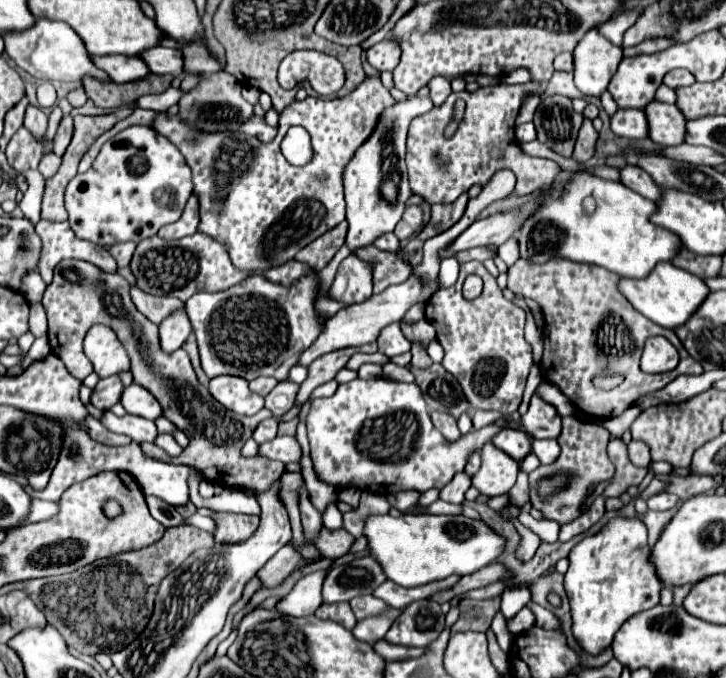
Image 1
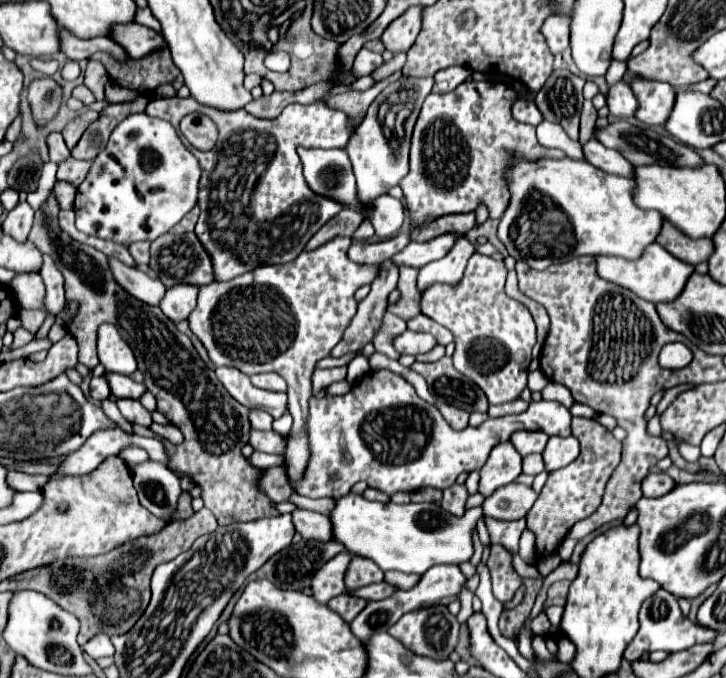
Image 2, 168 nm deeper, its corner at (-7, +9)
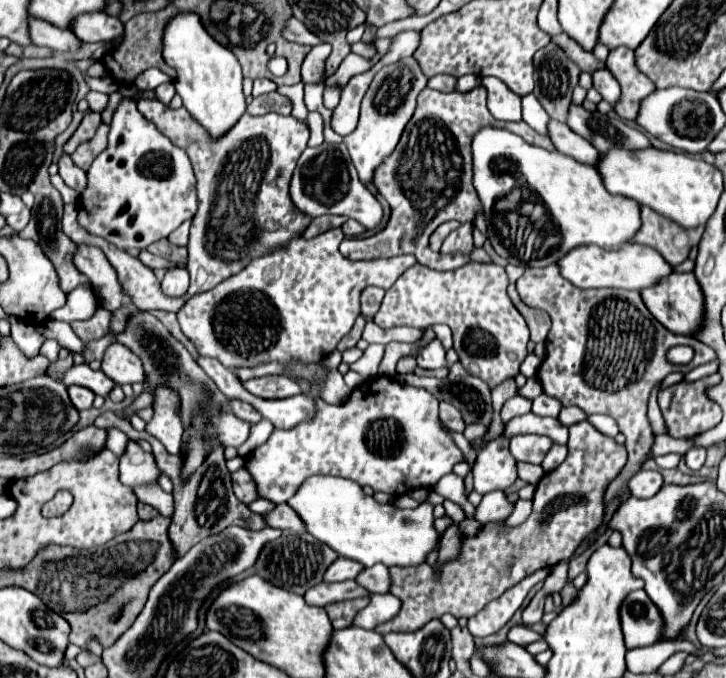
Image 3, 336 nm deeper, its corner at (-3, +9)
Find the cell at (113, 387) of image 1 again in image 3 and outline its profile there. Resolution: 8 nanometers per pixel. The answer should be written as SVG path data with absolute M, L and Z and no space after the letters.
M68 386L68 396L70 396L72 404L76 406L76 410L92 408L92 400L94 400L92 390L82 388L82 386Z

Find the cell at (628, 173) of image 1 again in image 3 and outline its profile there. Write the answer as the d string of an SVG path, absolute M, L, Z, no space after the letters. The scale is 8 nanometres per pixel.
M548 122L548 136L552 140L552 144L556 146L558 152L572 156L584 164L596 164L600 160L600 152L584 138L580 138L578 134L572 134L572 130L562 124L562 122Z

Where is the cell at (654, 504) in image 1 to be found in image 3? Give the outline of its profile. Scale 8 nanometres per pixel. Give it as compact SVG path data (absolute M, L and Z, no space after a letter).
M640 468L630 480L628 480L628 490L636 498L650 498L662 488L664 480L658 470L644 470Z

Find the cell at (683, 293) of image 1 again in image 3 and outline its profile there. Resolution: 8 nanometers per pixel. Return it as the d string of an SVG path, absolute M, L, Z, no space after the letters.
M628 244L620 250L604 250L600 246L578 246L570 250L558 262L560 274L578 288L624 288L624 290L642 290L654 286L658 278L664 278L672 272L672 266L660 258L660 254L648 246Z

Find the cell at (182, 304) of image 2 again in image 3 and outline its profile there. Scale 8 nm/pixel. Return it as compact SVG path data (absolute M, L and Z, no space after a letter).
M170 268L162 280L162 290L168 296L182 296L188 290L188 270L186 268Z

